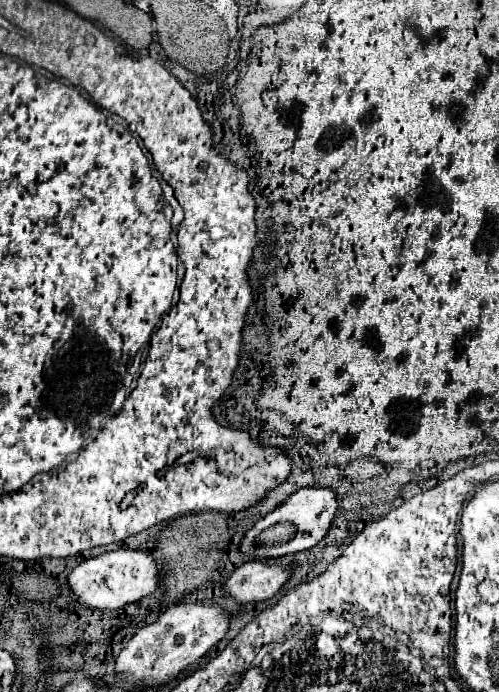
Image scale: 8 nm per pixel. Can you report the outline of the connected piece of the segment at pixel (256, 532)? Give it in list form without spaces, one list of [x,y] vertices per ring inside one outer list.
[[[304,487],[298,489],[282,507],[268,513],[252,529],[248,529],[240,551],[250,557],[280,557],[286,553],[298,553],[318,545],[330,531],[338,511],[336,493],[328,487]]]

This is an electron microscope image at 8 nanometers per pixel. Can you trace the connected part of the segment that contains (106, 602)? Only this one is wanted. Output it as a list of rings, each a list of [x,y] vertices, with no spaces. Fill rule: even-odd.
[[[118,549],[78,565],[68,577],[68,583],[82,605],[92,609],[120,609],[156,591],[158,569],[152,555],[136,549]]]

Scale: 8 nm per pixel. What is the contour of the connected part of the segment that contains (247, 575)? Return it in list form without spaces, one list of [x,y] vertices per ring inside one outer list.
[[[250,561],[230,575],[224,589],[242,603],[272,599],[288,583],[292,571],[294,567]]]

